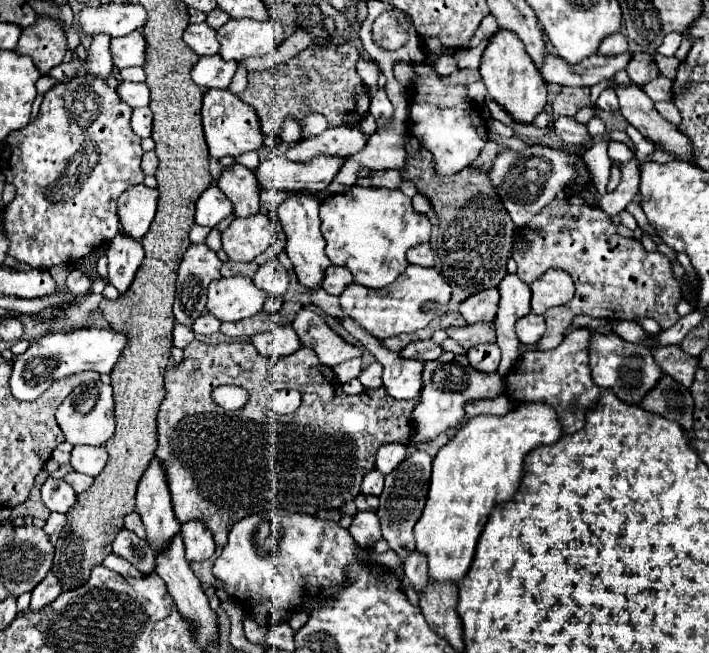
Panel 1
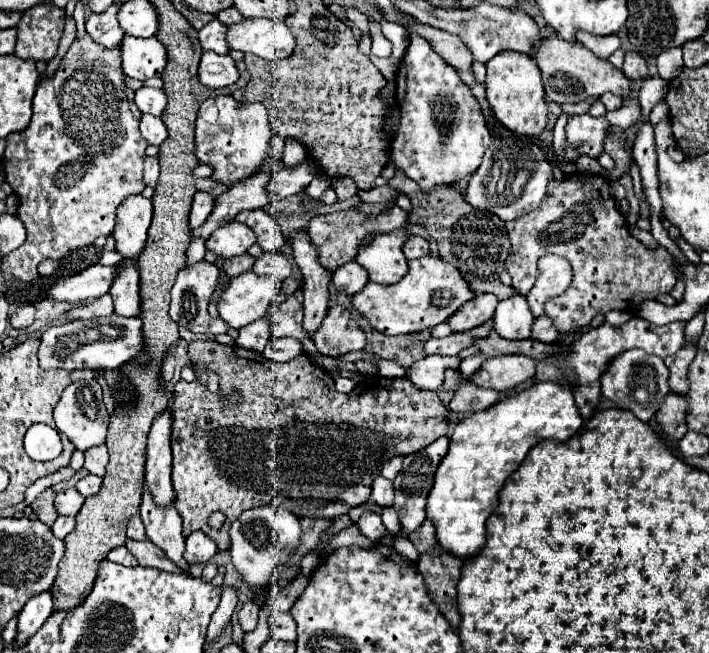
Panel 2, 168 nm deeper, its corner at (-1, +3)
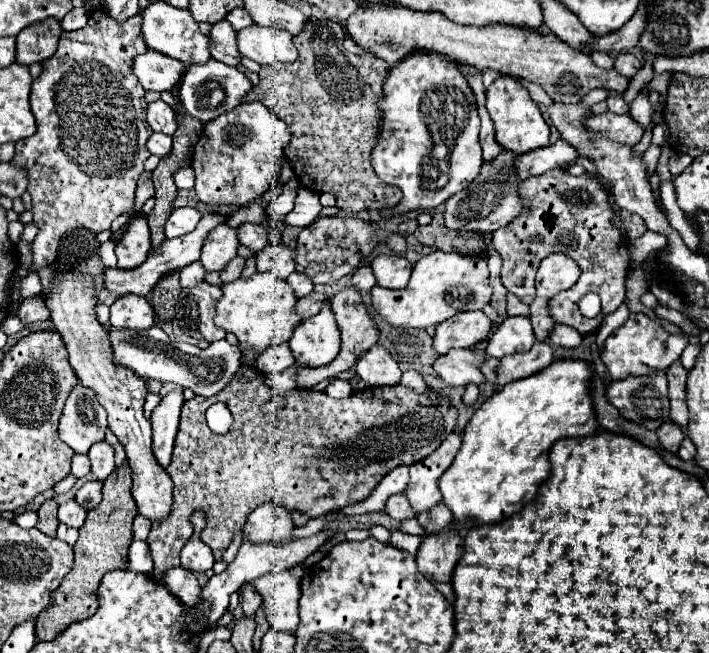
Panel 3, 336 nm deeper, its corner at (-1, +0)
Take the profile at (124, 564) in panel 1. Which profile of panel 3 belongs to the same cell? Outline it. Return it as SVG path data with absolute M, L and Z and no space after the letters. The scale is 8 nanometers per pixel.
M131 542L129 556L127 556L127 568L125 570L151 574L153 560L151 560L151 552L149 552L147 542Z

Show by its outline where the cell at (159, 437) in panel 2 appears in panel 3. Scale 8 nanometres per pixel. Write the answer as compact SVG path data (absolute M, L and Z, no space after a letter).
M173 390L167 396L163 396L159 406L151 414L153 454L161 468L167 468L171 464L171 454L173 454L173 444L175 444L175 434L177 434L183 402L185 402L183 392Z

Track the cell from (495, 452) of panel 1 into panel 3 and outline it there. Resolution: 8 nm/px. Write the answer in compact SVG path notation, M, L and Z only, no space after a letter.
M559 360L553 362L543 372L537 372L529 378L515 380L505 384L499 392L495 392L489 400L483 402L465 426L461 438L461 450L457 452L453 464L439 478L439 490L443 494L443 504L453 514L453 524L477 528L483 524L497 524L507 516L519 512L529 500L535 498L535 492L543 480L549 476L549 460L547 452L551 444L559 438L575 438L575 436L591 436L595 434L597 420L593 412L593 404L589 398L589 376L587 364L583 360Z

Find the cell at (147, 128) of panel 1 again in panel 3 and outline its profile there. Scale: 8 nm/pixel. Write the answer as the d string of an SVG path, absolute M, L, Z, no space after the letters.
M153 132L147 140L147 150L151 154L157 154L159 158L167 156L171 152L171 136L163 136L159 132Z

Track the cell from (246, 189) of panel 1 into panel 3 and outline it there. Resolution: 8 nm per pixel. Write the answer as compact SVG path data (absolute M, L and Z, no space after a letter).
M241 224L237 228L237 236L239 236L239 242L251 248L253 252L259 252L263 246L269 244L269 232L261 224Z

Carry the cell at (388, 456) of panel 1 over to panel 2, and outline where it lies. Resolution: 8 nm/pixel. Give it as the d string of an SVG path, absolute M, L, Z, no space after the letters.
M393 457L393 459L391 459L387 465L383 465L383 469L381 469L381 475L383 475L385 479L393 481L393 479L397 477L399 469L401 469L401 461L403 461L403 457Z

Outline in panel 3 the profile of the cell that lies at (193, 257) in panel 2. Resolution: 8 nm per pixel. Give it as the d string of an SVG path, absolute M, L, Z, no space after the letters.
M197 260L195 264L189 264L187 268L181 270L181 286L183 286L183 288L195 286L195 284L199 284L199 282L203 280L203 276L205 276L205 268L203 268L203 264L199 264L199 260Z

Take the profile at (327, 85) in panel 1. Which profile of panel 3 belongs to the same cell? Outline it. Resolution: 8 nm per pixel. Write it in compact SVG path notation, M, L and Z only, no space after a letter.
M311 18L297 36L299 58L287 68L265 66L259 72L259 84L243 102L265 104L291 132L291 144L285 148L301 186L313 192L331 192L343 212L395 208L401 192L383 184L371 168L371 152L381 136L377 102L383 98L383 80L387 64L371 56L355 56L343 48L347 30L333 20Z

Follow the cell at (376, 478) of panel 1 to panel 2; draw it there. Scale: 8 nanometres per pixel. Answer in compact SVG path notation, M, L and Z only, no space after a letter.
M377 477L373 481L373 491L371 491L371 499L379 505L379 507L391 507L393 505L393 483L387 481L385 477Z

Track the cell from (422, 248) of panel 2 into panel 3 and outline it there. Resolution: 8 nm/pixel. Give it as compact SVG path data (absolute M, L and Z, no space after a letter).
M391 234L389 240L387 240L387 246L389 246L395 254L405 254L405 250L407 250L407 242L405 242L405 238L403 238L401 234Z

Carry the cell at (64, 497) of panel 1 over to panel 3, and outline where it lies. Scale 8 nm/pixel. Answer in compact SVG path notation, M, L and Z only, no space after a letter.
M69 500L65 504L59 506L59 520L67 526L73 526L73 528L81 528L83 522L85 522L85 508L79 506L75 500Z

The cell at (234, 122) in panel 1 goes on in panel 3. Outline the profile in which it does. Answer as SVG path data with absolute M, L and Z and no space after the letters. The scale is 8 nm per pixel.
M261 102L239 104L231 112L225 112L223 116L211 120L211 124L203 124L203 134L195 144L195 154L191 162L191 168L195 170L197 198L205 204L245 206L247 202L263 196L263 192L275 182L279 174L281 156L289 140L291 140L291 132L287 130L287 126Z

